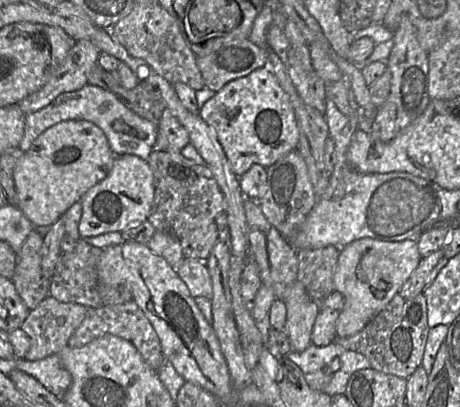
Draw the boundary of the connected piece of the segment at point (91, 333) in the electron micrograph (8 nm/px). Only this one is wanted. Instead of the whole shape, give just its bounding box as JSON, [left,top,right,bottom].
[68,299,166,371]

